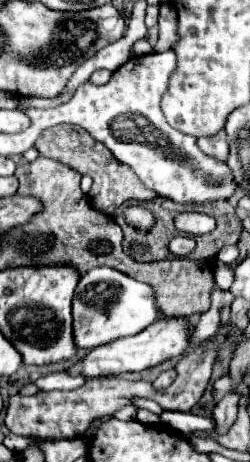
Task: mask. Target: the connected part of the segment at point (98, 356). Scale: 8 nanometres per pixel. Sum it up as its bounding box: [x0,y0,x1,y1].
[68,318,194,378]

